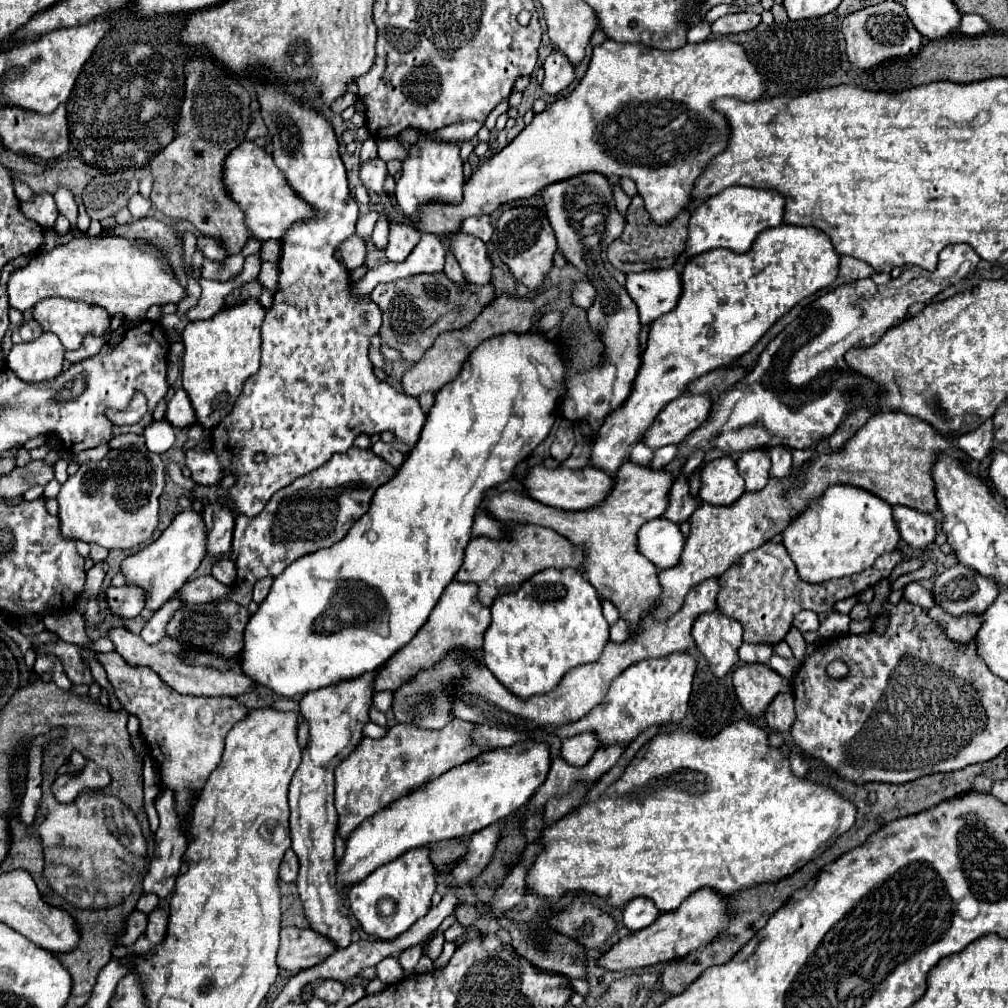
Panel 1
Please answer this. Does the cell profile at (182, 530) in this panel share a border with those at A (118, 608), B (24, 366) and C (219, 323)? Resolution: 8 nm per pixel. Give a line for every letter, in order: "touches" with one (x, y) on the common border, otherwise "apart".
A: touches (141, 590)
B: apart
C: apart

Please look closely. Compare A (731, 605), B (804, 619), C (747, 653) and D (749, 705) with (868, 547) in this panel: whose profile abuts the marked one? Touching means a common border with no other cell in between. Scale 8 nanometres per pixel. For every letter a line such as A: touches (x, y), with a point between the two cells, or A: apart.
A: touches (829, 579)
B: apart
C: apart
D: apart

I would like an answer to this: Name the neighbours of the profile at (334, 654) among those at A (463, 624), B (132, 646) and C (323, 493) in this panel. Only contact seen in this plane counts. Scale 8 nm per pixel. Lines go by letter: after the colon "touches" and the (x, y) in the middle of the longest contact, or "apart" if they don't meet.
A: touches (419, 629)
B: touches (244, 672)
C: touches (346, 532)

